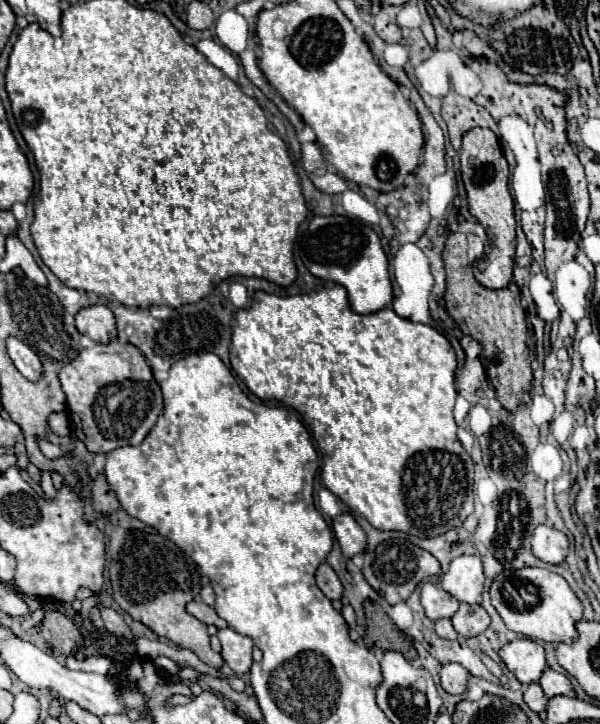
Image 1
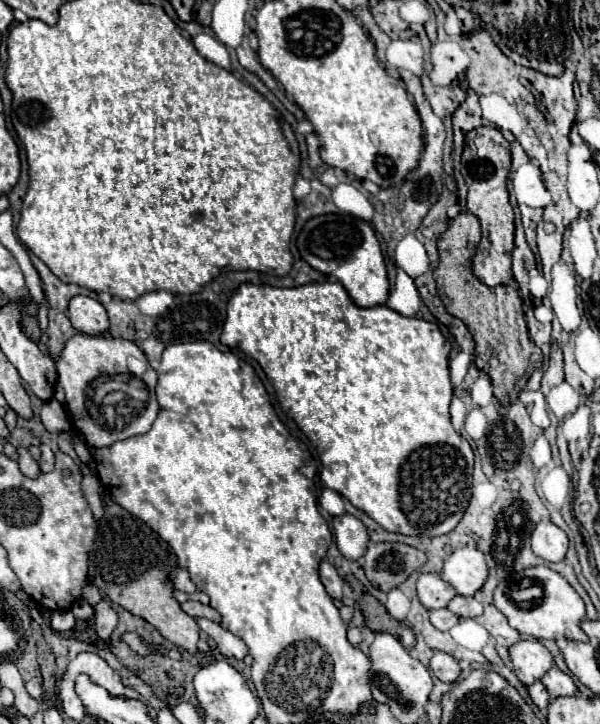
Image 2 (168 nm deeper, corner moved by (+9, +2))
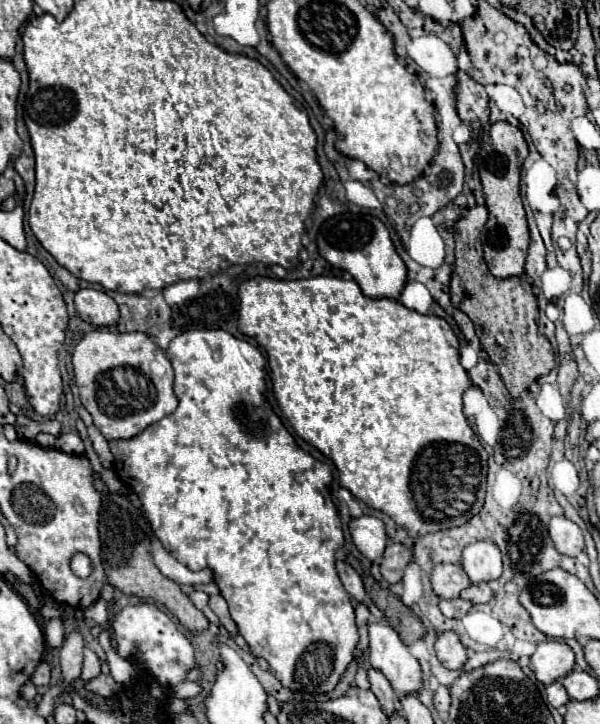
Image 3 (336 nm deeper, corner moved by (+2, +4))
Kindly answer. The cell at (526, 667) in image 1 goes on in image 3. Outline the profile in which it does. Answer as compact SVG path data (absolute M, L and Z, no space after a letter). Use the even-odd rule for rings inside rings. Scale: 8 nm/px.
M564 641L538 643L536 653L530 657L530 669L540 683L550 685L572 673L574 651Z

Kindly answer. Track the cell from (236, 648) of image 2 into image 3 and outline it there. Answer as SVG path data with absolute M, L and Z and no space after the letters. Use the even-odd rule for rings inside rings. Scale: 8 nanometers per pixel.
M192 591L190 593L190 599L194 601L194 605L200 609L200 611L204 611L204 615L208 617L208 621L210 623L216 623L218 625L218 617L210 611L210 607L208 607L208 593L204 593L204 591Z

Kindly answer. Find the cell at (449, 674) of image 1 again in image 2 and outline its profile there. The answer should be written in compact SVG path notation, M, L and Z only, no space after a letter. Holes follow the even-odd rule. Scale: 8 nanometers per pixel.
M435 651L433 653L433 657L431 657L431 671L435 673L437 679L441 679L445 683L455 683L457 677L461 675L459 663L451 655L447 655L443 651Z

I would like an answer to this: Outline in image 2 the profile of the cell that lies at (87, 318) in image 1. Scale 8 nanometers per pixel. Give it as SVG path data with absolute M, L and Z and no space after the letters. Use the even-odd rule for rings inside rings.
M85 295L73 297L69 301L67 315L71 319L71 325L85 335L103 335L109 329L107 311L97 299Z

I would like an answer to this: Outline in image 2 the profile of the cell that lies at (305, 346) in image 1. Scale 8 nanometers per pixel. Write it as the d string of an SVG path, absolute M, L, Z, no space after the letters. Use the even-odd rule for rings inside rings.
M243 283L237 287L235 295L227 303L227 319L223 325L221 343L239 349L241 353L255 359L265 371L267 379L273 383L277 399L283 407L289 407L291 419L299 425L299 429L309 437L313 447L321 459L321 481L325 487L337 491L345 497L353 507L365 511L373 521L383 525L383 529L401 533L401 535L417 535L417 537L435 537L451 533L461 521L469 499L471 499L471 473L473 473L473 451L469 443L455 433L449 421L449 401L453 397L453 387L449 381L449 351L451 345L439 331L435 323L403 317L387 305L377 305L369 309L357 307L341 283L308 283L301 287L269 287L269 285L251 285Z

